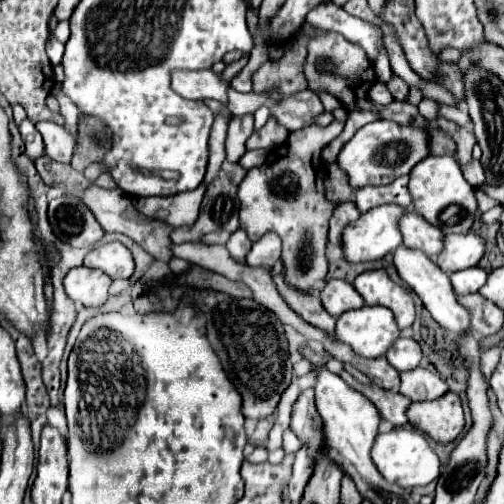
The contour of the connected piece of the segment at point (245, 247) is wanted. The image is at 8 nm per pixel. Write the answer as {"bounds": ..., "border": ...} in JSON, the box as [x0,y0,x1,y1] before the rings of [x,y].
{"bounds":[226,229,250,261],"border":[[[236,229],[236,231],[230,235],[226,247],[228,247],[228,251],[230,251],[232,257],[236,257],[238,261],[244,261],[246,253],[250,251],[250,239],[248,239],[246,231],[244,231],[244,229]]]}

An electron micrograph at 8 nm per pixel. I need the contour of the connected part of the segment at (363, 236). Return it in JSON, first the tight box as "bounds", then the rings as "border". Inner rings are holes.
{"bounds":[342,205,406,263],"border":[[[378,205],[366,213],[360,215],[358,221],[354,221],[350,227],[346,227],[342,235],[342,249],[344,257],[352,263],[360,261],[376,261],[382,259],[388,253],[394,253],[402,245],[402,233],[400,233],[400,219],[406,215],[406,209],[400,205]]]}

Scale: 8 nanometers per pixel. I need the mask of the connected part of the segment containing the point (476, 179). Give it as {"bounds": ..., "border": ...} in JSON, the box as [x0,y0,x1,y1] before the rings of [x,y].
{"bounds":[464,161,486,189],"border":[[[474,161],[470,163],[470,167],[464,167],[464,175],[466,175],[466,181],[468,181],[474,189],[478,189],[480,185],[484,185],[484,183],[486,183],[484,169],[482,169],[480,165],[476,165]]]}

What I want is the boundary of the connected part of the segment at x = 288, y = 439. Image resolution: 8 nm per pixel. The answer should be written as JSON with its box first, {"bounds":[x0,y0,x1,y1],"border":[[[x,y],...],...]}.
{"bounds":[284,429,302,453],"border":[[[286,429],[286,431],[284,431],[284,451],[286,451],[286,453],[296,453],[300,447],[302,447],[302,445],[300,445],[300,441],[296,439],[296,435],[294,435],[290,429]]]}

